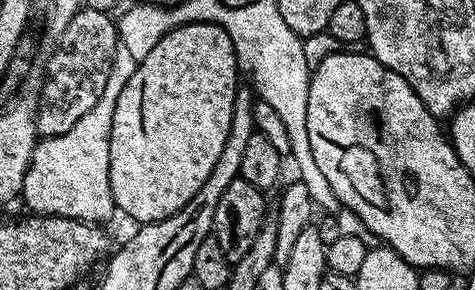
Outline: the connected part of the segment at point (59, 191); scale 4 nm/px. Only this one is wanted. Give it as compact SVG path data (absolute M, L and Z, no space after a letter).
M121 44L112 60L112 72L108 72L108 84L100 100L68 132L60 136L42 138L32 152L28 172L20 195L26 201L27 211L35 214L51 214L57 218L75 218L81 222L106 224L116 214L112 184L108 180L110 137L112 136L112 112L116 112L116 100L124 92L124 84L132 80L138 62L132 60L128 48Z

